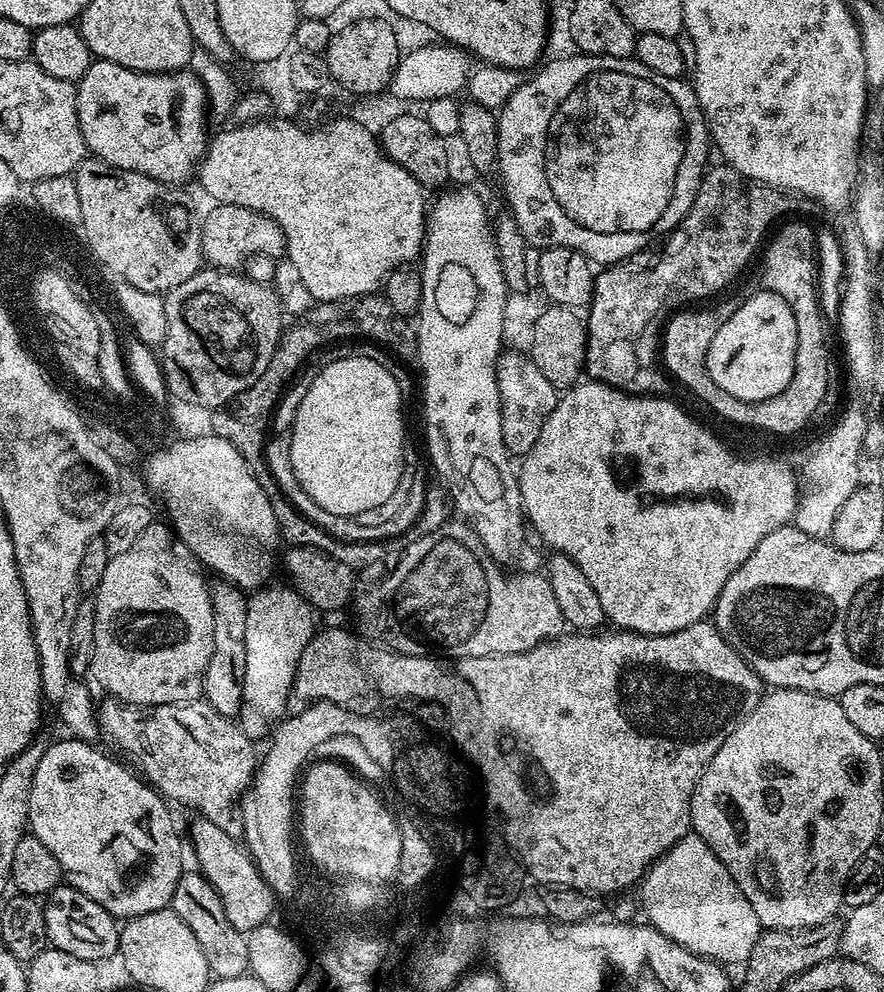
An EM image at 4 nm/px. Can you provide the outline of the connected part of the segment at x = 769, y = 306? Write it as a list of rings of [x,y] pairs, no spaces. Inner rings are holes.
[[[767,290],[751,293],[734,311],[715,335],[706,354],[706,370],[726,394],[739,400],[758,402],[774,398],[792,384],[796,351],[798,350],[798,326],[796,312]]]

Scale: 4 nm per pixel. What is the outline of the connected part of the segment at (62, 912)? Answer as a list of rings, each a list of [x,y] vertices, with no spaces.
[[[61,886],[49,892],[42,904],[46,918],[46,934],[51,947],[66,950],[66,954],[74,954],[74,958],[82,958],[93,962],[108,960],[117,955],[120,947],[121,925],[117,917],[98,906],[94,898],[86,898],[76,888]]]

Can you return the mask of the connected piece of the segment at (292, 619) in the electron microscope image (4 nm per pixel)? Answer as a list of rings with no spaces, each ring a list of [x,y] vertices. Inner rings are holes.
[[[265,586],[248,596],[246,610],[246,674],[244,701],[238,723],[249,738],[257,738],[285,715],[296,682],[298,658],[313,638],[314,609],[295,587],[272,588]],[[269,724],[269,728],[268,728]],[[268,728],[268,729],[267,729]]]

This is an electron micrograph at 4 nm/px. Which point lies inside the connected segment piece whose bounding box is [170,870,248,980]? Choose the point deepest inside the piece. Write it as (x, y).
(194, 900)

